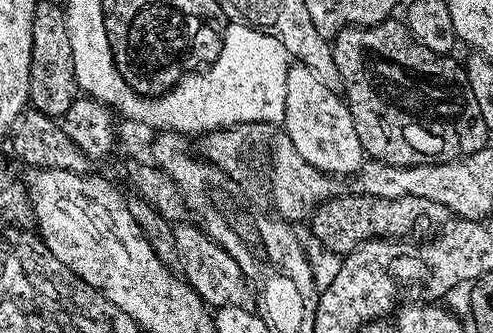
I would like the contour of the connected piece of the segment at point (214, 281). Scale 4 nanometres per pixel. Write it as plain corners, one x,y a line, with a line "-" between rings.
194,222
176,223
174,228
177,267
183,270
179,270
182,278
190,283
192,289
200,295
207,307
211,309
225,306
247,307
253,298
237,263

